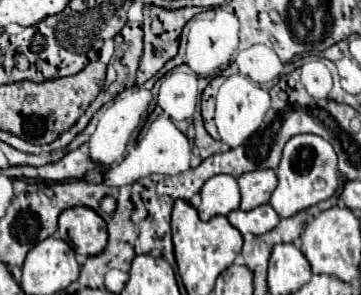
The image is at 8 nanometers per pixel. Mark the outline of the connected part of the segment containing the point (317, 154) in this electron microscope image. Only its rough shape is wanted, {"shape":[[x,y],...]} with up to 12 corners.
{"shape":[[316,134],[286,142],[270,206],[282,218],[330,198],[336,152]]}

